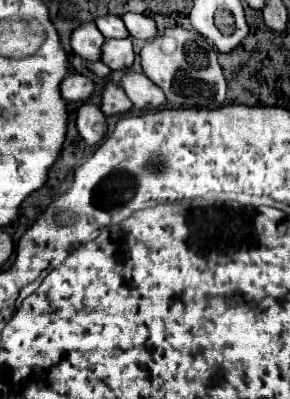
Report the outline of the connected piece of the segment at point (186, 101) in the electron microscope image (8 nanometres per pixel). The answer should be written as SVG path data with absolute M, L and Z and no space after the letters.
M166 29L162 35L148 41L140 51L144 73L164 91L170 105L218 109L226 99L226 79L218 63L216 47L196 31Z

